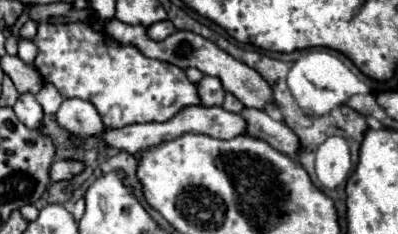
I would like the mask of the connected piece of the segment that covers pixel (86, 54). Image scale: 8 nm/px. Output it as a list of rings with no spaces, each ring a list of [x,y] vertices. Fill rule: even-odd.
[[[85,22],[39,24],[33,42],[39,50],[33,66],[43,80],[51,82],[63,98],[91,102],[107,128],[165,122],[181,108],[201,104],[195,84],[187,80],[179,66],[147,58],[135,46],[119,44]]]

